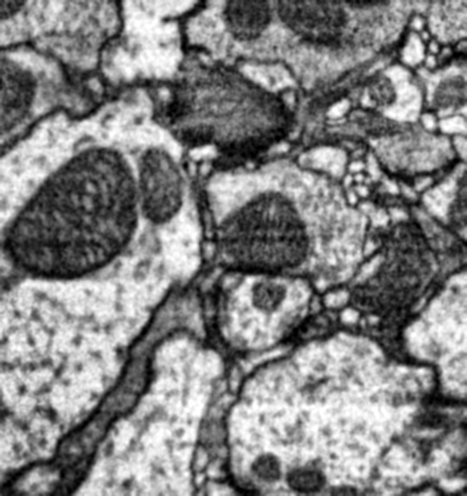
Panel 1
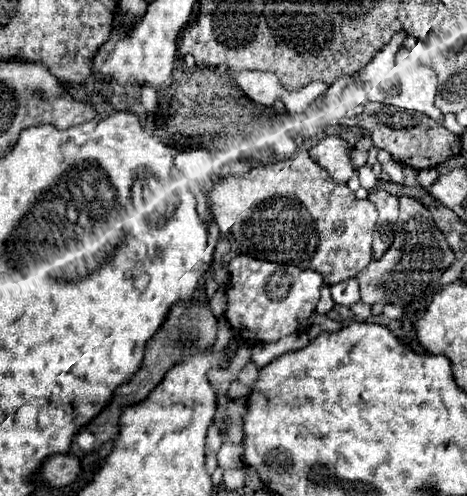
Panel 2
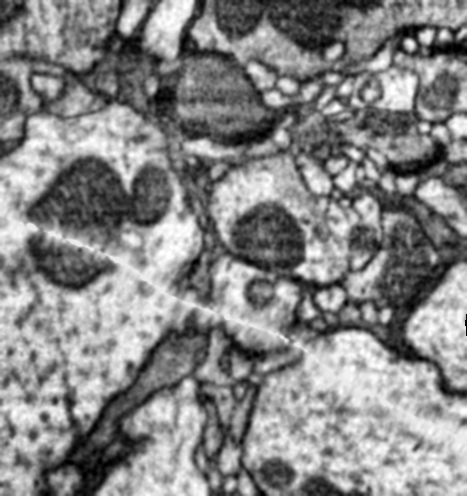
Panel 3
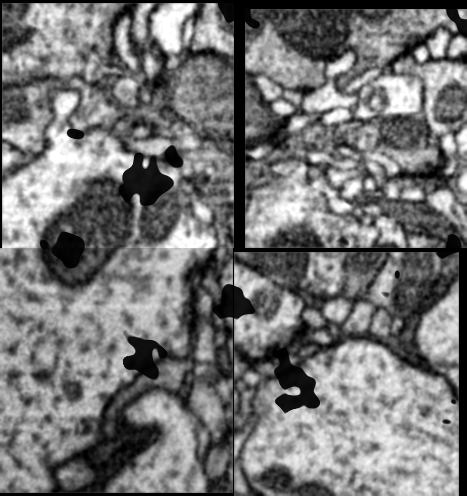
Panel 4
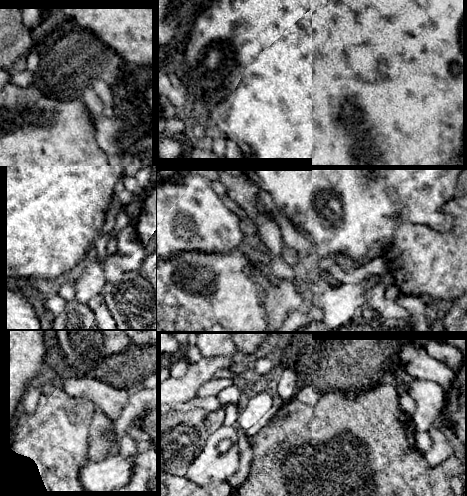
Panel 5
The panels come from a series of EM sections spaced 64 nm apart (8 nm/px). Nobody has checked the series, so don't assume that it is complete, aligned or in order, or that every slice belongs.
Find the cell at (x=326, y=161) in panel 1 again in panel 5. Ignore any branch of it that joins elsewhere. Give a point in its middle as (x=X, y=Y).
(x=210, y=340)

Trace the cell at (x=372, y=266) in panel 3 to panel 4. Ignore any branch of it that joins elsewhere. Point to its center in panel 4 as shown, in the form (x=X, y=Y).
(x=408, y=276)

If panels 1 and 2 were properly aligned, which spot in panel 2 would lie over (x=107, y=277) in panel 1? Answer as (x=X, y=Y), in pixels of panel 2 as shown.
(x=108, y=280)

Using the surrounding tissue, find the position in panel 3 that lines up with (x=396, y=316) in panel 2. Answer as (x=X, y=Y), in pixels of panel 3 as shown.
(x=379, y=321)

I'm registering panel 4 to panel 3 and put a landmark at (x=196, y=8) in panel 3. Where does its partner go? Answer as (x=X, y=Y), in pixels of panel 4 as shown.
(x=196, y=10)

